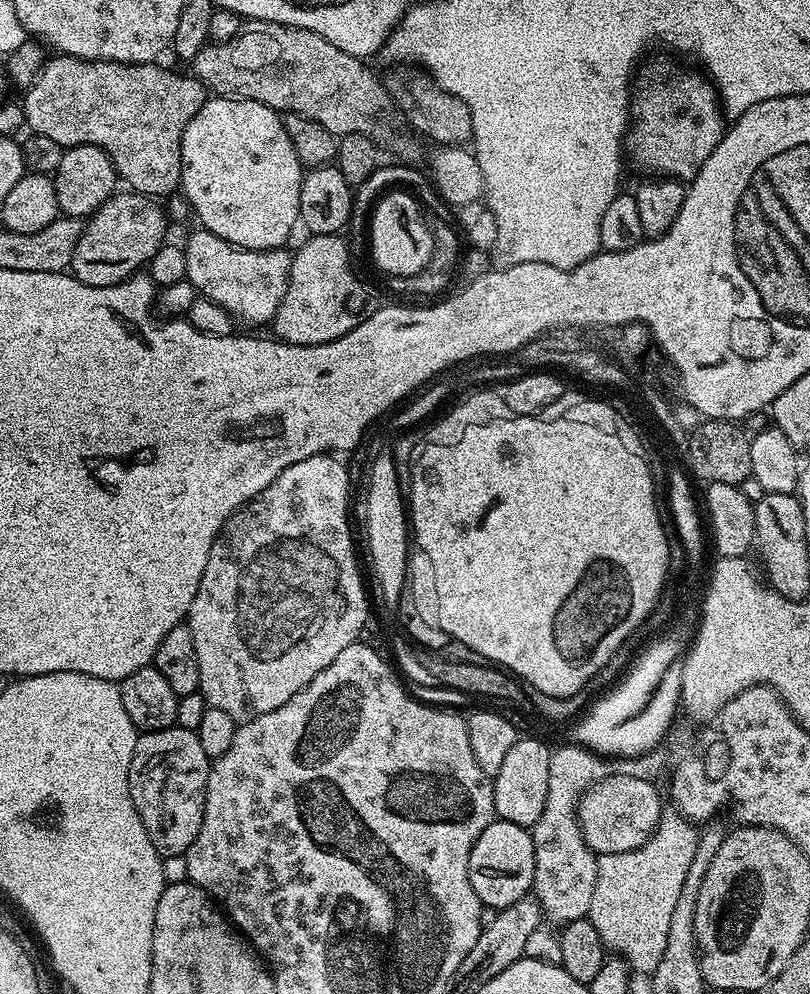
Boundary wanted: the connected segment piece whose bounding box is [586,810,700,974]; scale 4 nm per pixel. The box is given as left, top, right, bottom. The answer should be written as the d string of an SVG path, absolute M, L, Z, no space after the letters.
M669 810L669 812L665 811L661 815L654 834L638 850L630 850L622 854L606 854L605 856L599 857L596 861L596 865L598 866L598 882L594 882L594 898L590 898L590 910L586 919L592 923L594 930L598 930L605 949L609 953L623 958L633 973L651 974L658 966L658 962L662 959L663 950L666 948L667 934L669 933L670 918L673 917L674 906L678 903L678 894L682 894L682 882L686 882L686 872L690 870L690 862L694 862L694 850L698 850L699 837L700 833L697 825L693 821L687 820L681 812Z

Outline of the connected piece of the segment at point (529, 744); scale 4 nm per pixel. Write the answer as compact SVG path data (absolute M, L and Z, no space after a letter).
M517 739L514 746L510 746L509 753L506 754L505 761L502 762L502 770L492 780L492 797L496 807L495 815L506 822L514 822L518 826L532 829L542 818L542 810L546 802L546 790L550 786L550 758L552 753L549 745L544 745L540 740Z

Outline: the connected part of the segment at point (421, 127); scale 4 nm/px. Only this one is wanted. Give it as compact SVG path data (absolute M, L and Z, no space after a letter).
M396 66L391 70L393 72L386 76L386 87L390 98L393 104L400 109L400 114L405 121L425 141L433 140L431 143L436 146L464 146L471 141L472 115L470 106L466 106L462 98L442 91L431 75L419 67Z

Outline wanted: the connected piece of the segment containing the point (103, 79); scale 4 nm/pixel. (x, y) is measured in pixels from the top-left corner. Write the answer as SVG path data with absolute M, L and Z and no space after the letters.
M63 54L53 55L37 74L37 80L23 93L22 107L27 127L29 129L32 127L31 131L37 136L54 138L54 142L58 142L64 149L82 146L83 144L98 146L112 159L112 165L116 168L117 177L123 183L125 180L128 183L125 185L131 191L140 192L143 196L153 198L161 198L160 196L164 196L163 198L171 197L180 188L180 171L184 165L182 162L182 134L186 134L186 126L190 126L190 118L194 118L194 114L198 114L198 110L202 110L202 106L210 98L210 93L205 88L204 83L196 79L195 75L187 74L188 76L183 76L180 72L171 72L168 68L159 68L160 66L156 62L151 64L119 64L113 60L79 60L73 56Z

